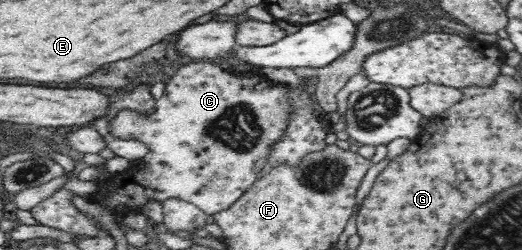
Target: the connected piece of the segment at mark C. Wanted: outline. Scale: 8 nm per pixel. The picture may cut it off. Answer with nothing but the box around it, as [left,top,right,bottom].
[89,61,293,217]

